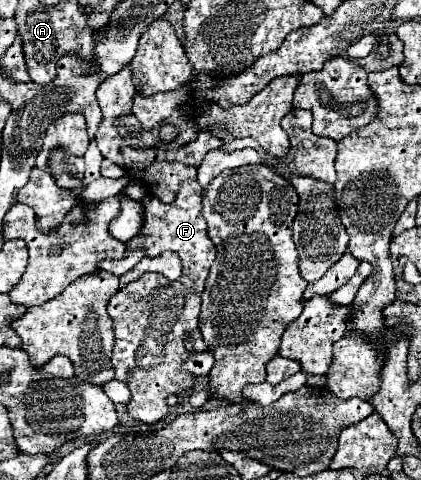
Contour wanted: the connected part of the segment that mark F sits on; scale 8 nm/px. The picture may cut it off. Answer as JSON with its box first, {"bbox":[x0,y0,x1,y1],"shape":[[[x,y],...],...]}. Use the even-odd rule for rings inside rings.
{"bbox":[108,180,216,424],"shape":[[[196,180],[182,182],[174,204],[164,204],[155,196],[146,194],[143,207],[144,226],[132,240],[126,242],[126,252],[144,248],[148,256],[154,256],[152,248],[156,248],[156,254],[174,250],[182,260],[182,276],[178,280],[168,280],[158,272],[142,274],[138,282],[130,282],[110,298],[108,314],[114,322],[116,336],[112,350],[112,368],[116,372],[114,378],[124,380],[132,394],[128,402],[128,414],[134,420],[152,424],[166,416],[168,394],[188,390],[194,384],[194,376],[182,368],[182,362],[188,356],[184,344],[186,336],[190,336],[196,352],[206,350],[198,328],[198,314],[204,280],[216,256],[216,248],[208,238],[206,220],[200,212],[202,188]],[[128,370],[132,370],[132,378],[126,378]]]}

